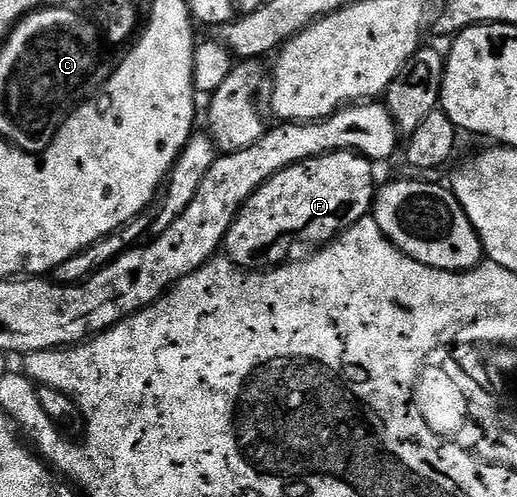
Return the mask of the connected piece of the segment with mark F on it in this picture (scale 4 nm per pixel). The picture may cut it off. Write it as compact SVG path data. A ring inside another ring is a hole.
M331 151L328 155L307 159L305 163L295 163L293 167L287 167L285 171L270 177L245 201L224 235L222 247L227 258L249 271L267 271L281 266L291 256L288 254L295 243L331 243L337 235L341 235L348 227L353 227L371 212L378 190L372 167L373 160L365 155L357 155L354 151Z

